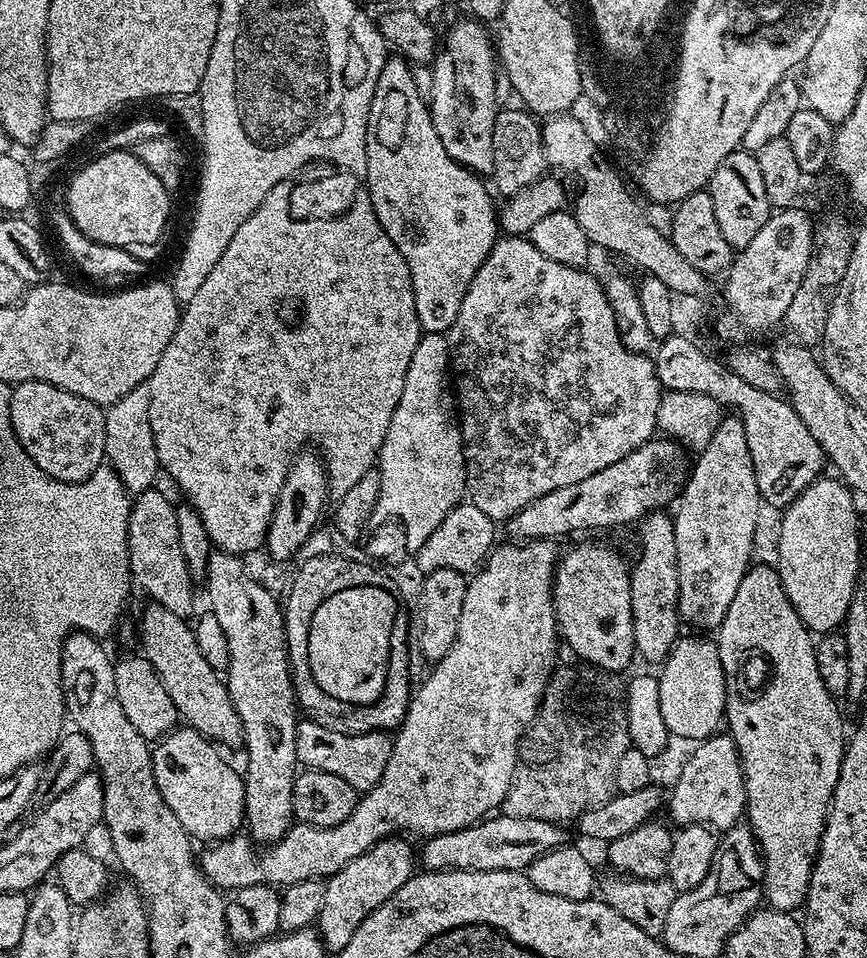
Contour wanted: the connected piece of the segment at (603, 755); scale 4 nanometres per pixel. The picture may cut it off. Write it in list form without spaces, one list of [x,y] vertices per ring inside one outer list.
[[[581,662],[576,668],[557,667],[548,684],[544,688],[544,697],[540,699],[540,707],[536,710],[536,716],[528,725],[525,733],[520,738],[520,754],[516,762],[516,770],[512,773],[512,785],[501,802],[499,811],[510,818],[538,818],[551,824],[560,824],[564,820],[575,821],[583,812],[591,808],[602,806],[610,802],[618,794],[616,790],[616,771],[618,770],[618,758],[626,754],[630,747],[628,730],[625,728],[625,681],[614,672],[603,672],[602,669]]]

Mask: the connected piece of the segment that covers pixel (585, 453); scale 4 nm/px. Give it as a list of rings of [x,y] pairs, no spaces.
[[[505,235],[497,239],[486,262],[482,262],[482,266],[474,274],[473,281],[470,282],[465,297],[462,298],[457,320],[449,326],[446,335],[450,383],[454,389],[460,433],[464,443],[466,496],[474,506],[495,522],[507,521],[508,517],[513,516],[518,510],[530,506],[534,498],[542,498],[542,494],[550,494],[550,490],[559,490],[562,486],[571,486],[573,482],[582,482],[582,478],[590,478],[590,474],[598,474],[598,470],[606,470],[606,466],[614,466],[618,458],[626,458],[626,454],[638,450],[647,440],[657,435],[656,415],[662,389],[653,357],[643,352],[632,352],[624,345],[616,329],[614,310],[610,310],[599,279],[596,281],[588,270],[563,265],[562,262],[548,258],[524,236]]]

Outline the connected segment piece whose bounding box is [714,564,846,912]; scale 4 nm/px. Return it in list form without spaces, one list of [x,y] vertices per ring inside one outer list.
[[[756,564],[749,567],[745,576],[735,591],[734,600],[730,604],[726,616],[723,618],[718,631],[714,636],[716,649],[722,662],[724,671],[724,685],[726,686],[726,702],[724,703],[724,720],[726,721],[727,735],[731,736],[736,753],[740,756],[740,765],[744,771],[744,789],[746,790],[746,823],[756,835],[757,843],[764,862],[764,882],[762,896],[767,907],[777,908],[779,912],[792,912],[796,907],[805,903],[808,895],[808,883],[812,877],[812,866],[816,863],[816,853],[820,851],[820,839],[824,833],[824,826],[828,819],[828,810],[832,802],[832,795],[838,782],[838,774],[842,766],[844,749],[846,747],[846,732],[844,724],[840,721],[840,712],[836,709],[837,701],[828,692],[824,685],[822,675],[818,672],[818,663],[815,661],[816,646],[813,633],[798,618],[790,598],[786,598],[786,590],[782,590],[779,571],[767,564]]]

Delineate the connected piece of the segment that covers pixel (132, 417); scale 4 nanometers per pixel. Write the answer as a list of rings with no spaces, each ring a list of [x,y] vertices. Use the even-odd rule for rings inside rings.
[[[139,384],[130,390],[130,394],[122,394],[118,402],[107,405],[104,421],[104,454],[118,478],[122,478],[124,488],[129,494],[139,494],[153,487],[161,466],[154,446],[154,434],[150,430],[150,390],[147,384]]]

